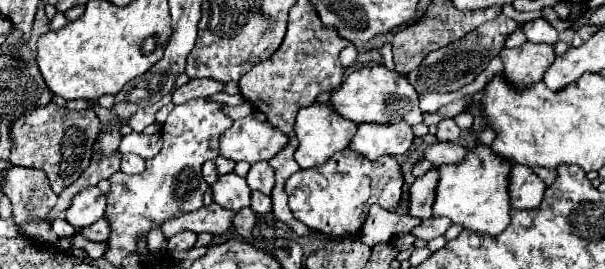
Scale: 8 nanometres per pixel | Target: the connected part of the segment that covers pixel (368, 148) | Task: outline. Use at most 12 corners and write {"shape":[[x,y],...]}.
{"shape":[[360,124],[350,148],[376,160],[414,142],[402,124]]}

